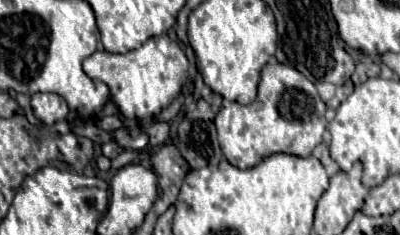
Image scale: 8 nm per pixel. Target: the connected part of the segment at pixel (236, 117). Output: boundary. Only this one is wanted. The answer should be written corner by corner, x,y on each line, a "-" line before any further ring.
283,63
265,65
261,69
259,95
253,103
243,107
237,107
237,103
225,103
215,117
221,151
227,161
239,169
249,169
273,153
309,157
323,141
325,123
325,103
321,101
317,87
295,67

